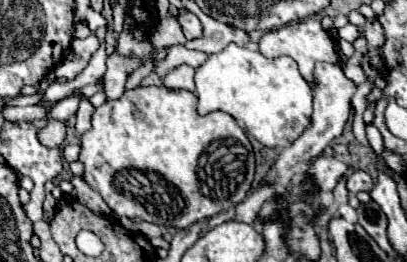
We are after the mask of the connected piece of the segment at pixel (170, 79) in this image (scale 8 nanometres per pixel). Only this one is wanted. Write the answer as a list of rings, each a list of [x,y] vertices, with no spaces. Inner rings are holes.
[[[179,65],[163,77],[163,85],[169,89],[187,89],[195,91],[195,69],[191,65]]]

